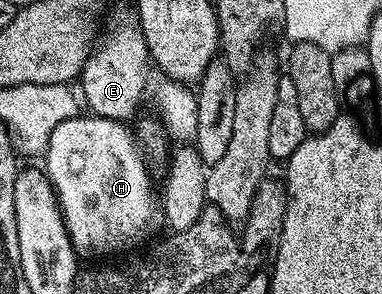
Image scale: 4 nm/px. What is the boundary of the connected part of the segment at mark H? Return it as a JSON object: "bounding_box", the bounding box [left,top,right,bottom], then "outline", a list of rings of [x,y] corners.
{"bounding_box":[44,117,156,257],"outline":[[[97,117],[82,118],[69,119],[52,129],[52,137],[44,152],[44,172],[57,196],[62,220],[66,223],[75,252],[82,257],[114,255],[126,246],[134,247],[137,243],[144,242],[150,235],[154,209],[156,213],[154,187],[150,184],[151,172],[131,128],[129,131],[125,122]]]}

